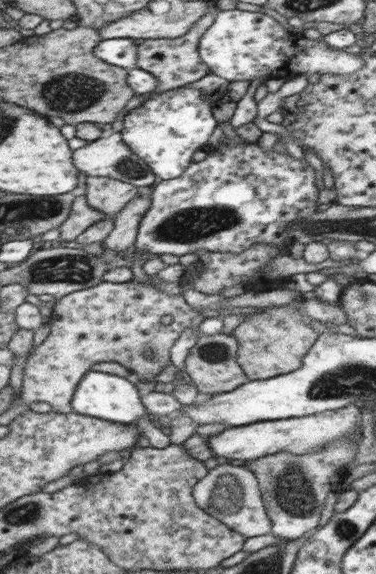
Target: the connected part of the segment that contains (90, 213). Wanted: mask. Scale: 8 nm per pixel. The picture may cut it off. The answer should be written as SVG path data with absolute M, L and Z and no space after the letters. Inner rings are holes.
M78 193L74 196L68 217L57 229L60 232L58 242L74 241L82 232L96 221L108 218L104 212L90 207L85 196Z

